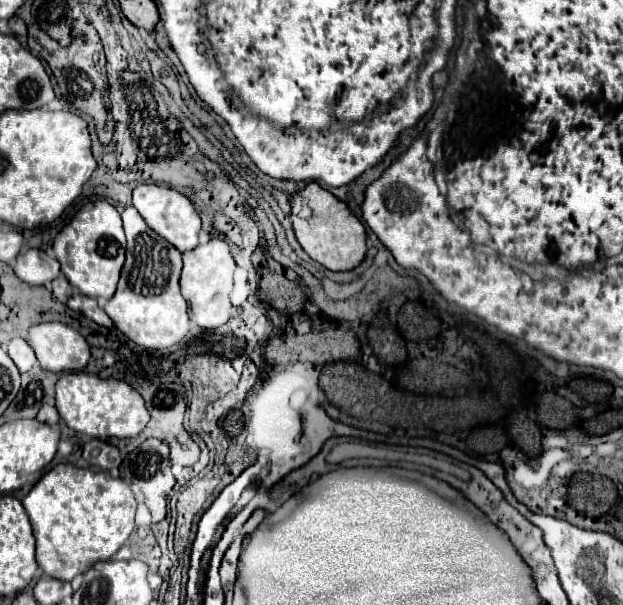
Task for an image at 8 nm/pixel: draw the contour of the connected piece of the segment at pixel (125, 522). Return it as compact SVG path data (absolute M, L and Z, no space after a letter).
M68 463L56 465L32 487L22 503L34 529L36 561L40 569L62 581L72 581L76 575L88 571L94 563L108 561L128 541L134 529L136 501L130 487L122 479L114 479L106 471L92 471L90 467L82 469Z

